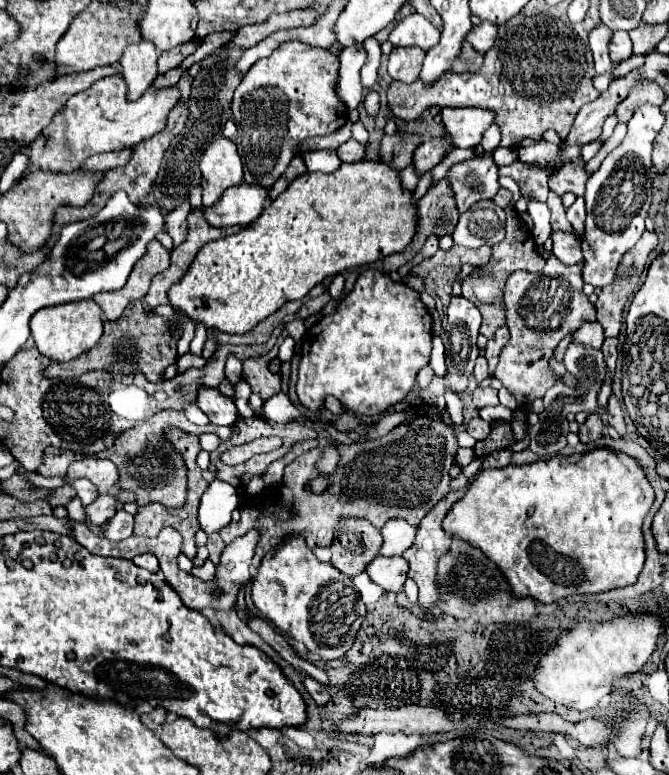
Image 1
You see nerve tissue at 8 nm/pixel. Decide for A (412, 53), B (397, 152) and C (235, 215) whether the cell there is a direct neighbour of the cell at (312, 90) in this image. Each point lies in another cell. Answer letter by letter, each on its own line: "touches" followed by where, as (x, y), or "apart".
A: apart
B: apart
C: touches (257, 183)

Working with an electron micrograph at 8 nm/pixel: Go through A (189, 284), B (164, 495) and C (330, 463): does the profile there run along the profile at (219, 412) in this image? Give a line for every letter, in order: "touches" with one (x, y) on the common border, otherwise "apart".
A: apart
B: touches (219, 425)
C: apart

